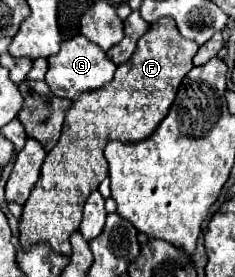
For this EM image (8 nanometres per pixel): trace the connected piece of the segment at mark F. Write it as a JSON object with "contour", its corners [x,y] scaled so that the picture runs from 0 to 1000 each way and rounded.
{"contour":[[[689,65],[587,144],[562,209],[502,238],[460,310],[340,339],[289,397],[264,491],[230,542],[196,556],[179,628],[94,751],[85,888],[102,903],[128,903],[145,881],[204,881],[247,917],[306,917],[289,859],[349,801],[349,744],[460,628],[443,570],[460,505],[587,513],[647,491],[706,426],[774,282],[817,245],[834,188],[843,166],[766,130],[732,65]]]}

